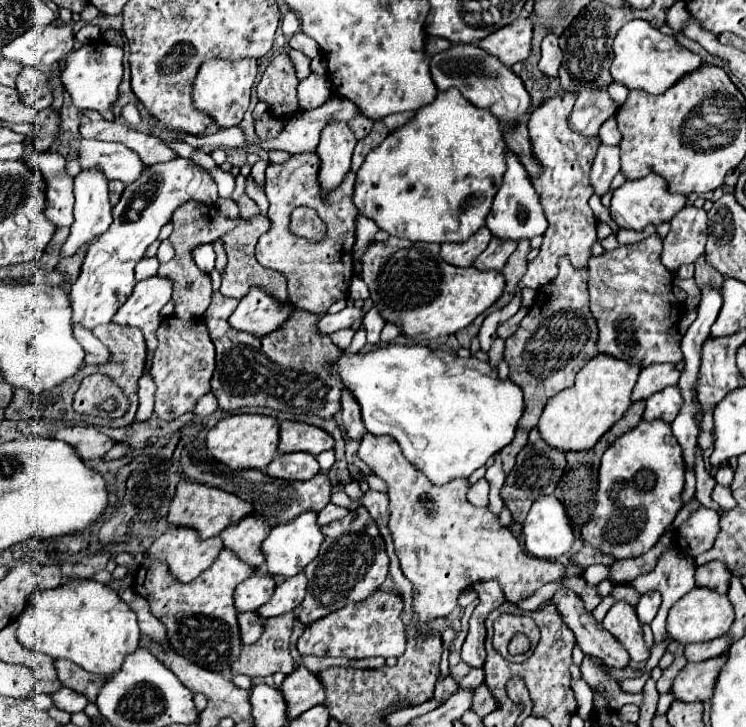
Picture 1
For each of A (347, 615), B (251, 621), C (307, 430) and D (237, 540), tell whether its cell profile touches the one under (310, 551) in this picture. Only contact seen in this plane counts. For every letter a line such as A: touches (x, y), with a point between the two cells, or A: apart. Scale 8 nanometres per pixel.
A: apart
B: apart
C: apart
D: touches (260, 550)

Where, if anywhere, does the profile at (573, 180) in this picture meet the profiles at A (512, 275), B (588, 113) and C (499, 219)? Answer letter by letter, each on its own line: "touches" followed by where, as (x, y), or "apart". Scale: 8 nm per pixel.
A: touches (514, 294)
B: touches (569, 125)
C: touches (540, 203)

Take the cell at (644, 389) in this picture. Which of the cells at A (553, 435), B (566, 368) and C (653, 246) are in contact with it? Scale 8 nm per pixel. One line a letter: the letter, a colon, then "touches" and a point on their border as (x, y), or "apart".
A: touches (635, 385)
B: apart
C: touches (657, 363)

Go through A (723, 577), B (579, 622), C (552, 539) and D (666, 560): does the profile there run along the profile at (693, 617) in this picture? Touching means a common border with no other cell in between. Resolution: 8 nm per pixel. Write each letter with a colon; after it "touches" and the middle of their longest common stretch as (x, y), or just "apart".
A: touches (711, 589)
B: apart
C: apart
D: touches (672, 606)

